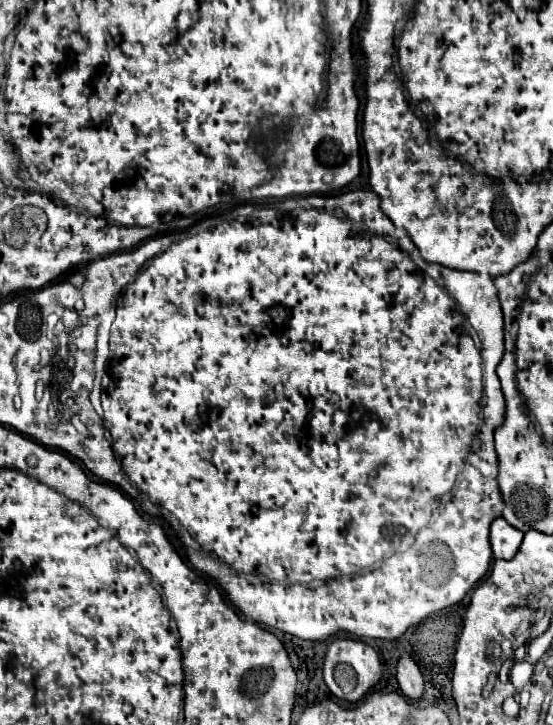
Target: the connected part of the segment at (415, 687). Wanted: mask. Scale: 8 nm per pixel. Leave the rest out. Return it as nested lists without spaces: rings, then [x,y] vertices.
[[[403,653],[397,663],[397,681],[403,695],[411,699],[419,699],[423,695],[423,675],[409,653]]]

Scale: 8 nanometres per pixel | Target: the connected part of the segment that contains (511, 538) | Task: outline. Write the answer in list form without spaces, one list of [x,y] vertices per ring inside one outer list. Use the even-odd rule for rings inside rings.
[[[497,517],[491,523],[491,547],[495,559],[511,559],[523,541],[523,533],[519,529],[511,529],[503,517]]]

